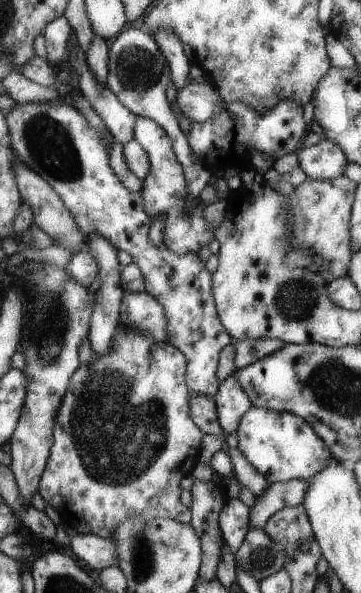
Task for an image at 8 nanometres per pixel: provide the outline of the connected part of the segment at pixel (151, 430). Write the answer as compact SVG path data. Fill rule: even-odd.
M117 323L117 329L111 339L111 349L107 355L99 355L92 358L87 364L80 364L69 377L69 385L65 389L65 395L59 401L55 425L51 433L51 449L47 455L43 471L38 483L38 494L44 501L44 505L51 507L59 515L64 525L69 525L77 534L91 534L100 538L108 538L123 519L127 517L139 517L141 521L149 521L155 517L172 519L177 523L188 523L190 518L189 508L179 502L179 481L192 473L195 464L198 463L199 446L203 437L199 429L195 427L189 417L189 392L184 380L186 359L179 349L169 343L153 343L151 339L143 337L139 331L131 331Z

